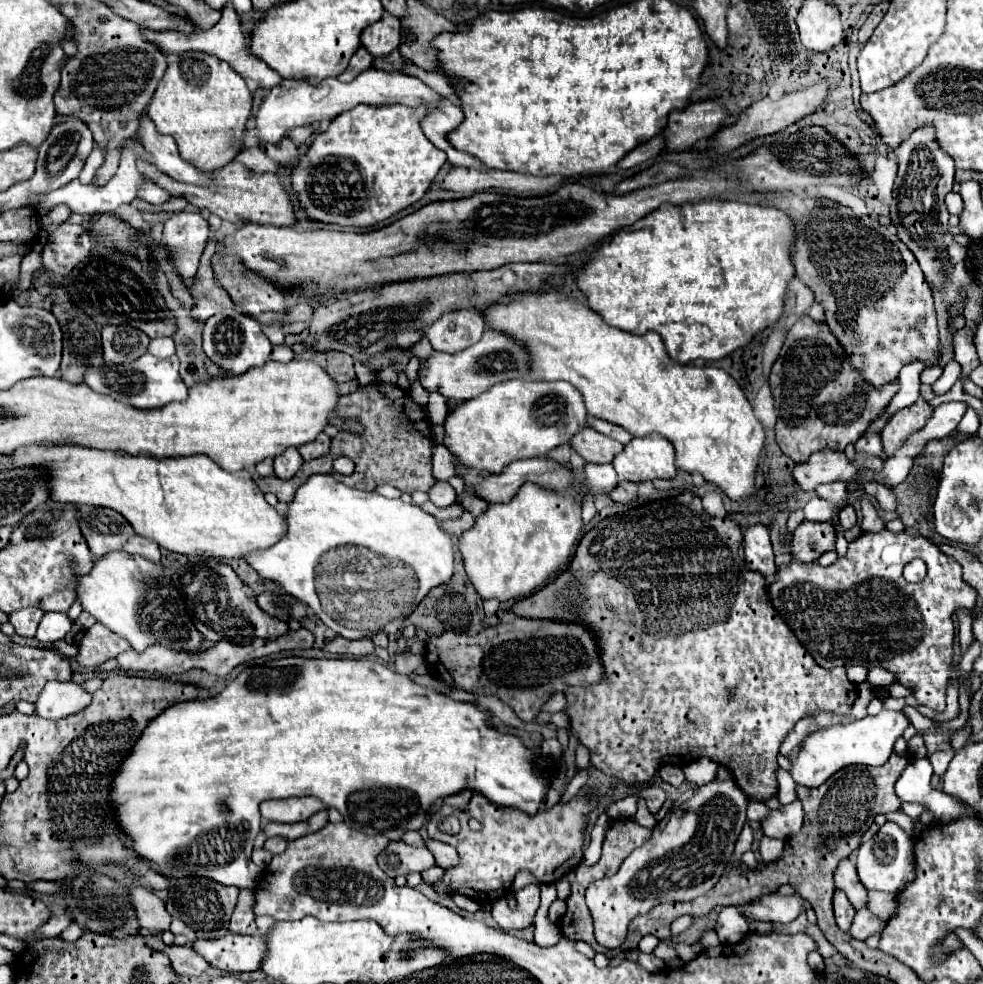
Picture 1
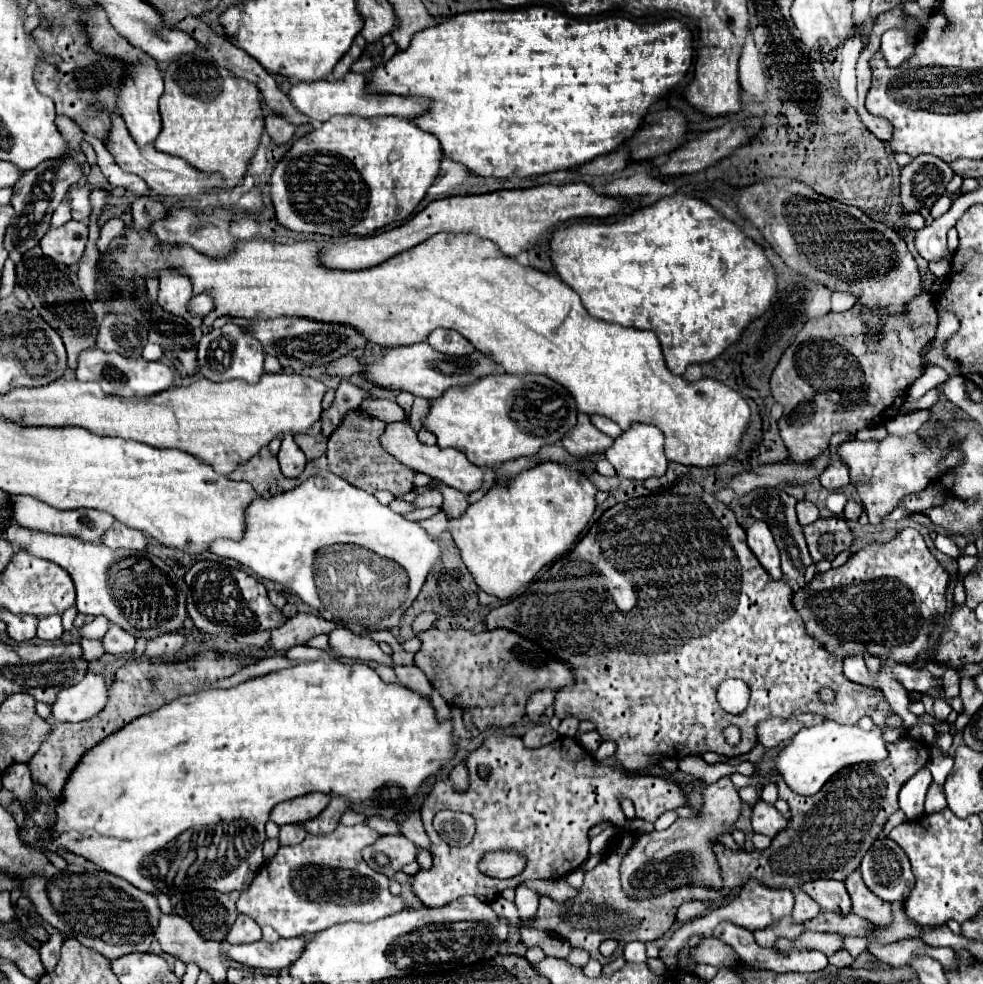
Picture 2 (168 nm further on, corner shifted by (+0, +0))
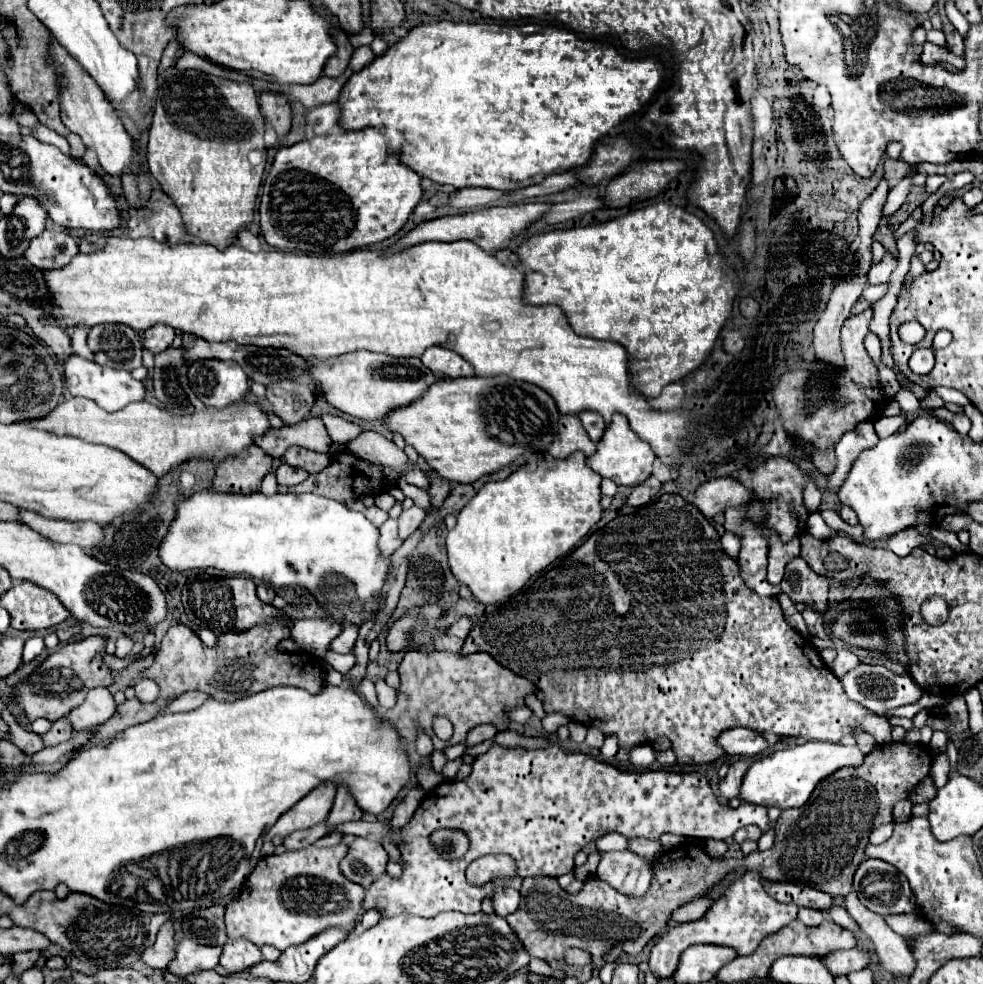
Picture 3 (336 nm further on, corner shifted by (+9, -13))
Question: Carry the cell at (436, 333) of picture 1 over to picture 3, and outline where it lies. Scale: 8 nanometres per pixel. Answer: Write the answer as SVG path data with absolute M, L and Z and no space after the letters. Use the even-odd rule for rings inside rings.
M431 346L431 348L427 348L423 352L421 360L437 376L449 376L449 378L473 376L471 364L467 360L463 360L457 352L447 350L443 346Z

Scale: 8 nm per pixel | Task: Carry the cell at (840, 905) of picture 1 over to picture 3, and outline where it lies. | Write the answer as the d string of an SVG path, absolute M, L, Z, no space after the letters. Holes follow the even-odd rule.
M763 880L765 890L779 902L791 902L797 906L807 906L807 908L815 908L815 910L829 910L835 902L833 896L819 892L815 888L803 888L799 884L767 884L767 880Z

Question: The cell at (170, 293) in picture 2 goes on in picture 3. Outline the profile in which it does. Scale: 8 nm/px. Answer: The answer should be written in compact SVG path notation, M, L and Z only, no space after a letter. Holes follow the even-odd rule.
M155 324L155 326L151 326L151 328L145 332L143 346L149 348L149 350L155 354L155 352L161 352L163 348L171 346L173 338L175 338L175 330L173 330L171 326Z

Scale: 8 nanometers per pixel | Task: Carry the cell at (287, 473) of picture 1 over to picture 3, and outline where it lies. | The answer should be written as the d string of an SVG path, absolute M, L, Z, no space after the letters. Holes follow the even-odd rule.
M281 462L281 466L275 470L275 476L277 476L279 486L295 486L295 484L303 482L309 474L301 468L295 468L295 466L289 466L289 464Z

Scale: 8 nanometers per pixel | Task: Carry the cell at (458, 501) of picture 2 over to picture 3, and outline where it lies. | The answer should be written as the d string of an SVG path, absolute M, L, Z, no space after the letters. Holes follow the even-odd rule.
M401 480L397 482L397 486L401 488L401 492L405 494L405 496L409 496L411 500L413 500L413 504L415 506L419 506L419 508L431 508L431 498L429 498L429 494L425 492L425 490L421 490L421 488L415 488L415 486L411 486L411 484L403 484Z

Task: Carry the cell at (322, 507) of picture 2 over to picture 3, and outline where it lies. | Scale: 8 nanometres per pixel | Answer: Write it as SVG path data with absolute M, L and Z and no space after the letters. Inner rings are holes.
M207 490L207 492L197 492L193 494L191 498L187 498L185 502L179 504L177 508L177 516L167 532L167 536L163 538L161 546L159 546L159 556L163 560L163 564L171 570L191 570L191 568L217 568L217 570L223 570L227 574L233 574L233 576L245 576L249 580L257 580L259 584L273 584L273 586L299 586L303 588L307 594L311 594L317 604L325 610L325 620L329 622L335 622L341 624L343 628L353 624L353 626L361 626L365 620L371 618L373 612L379 610L379 604L381 604L381 596L375 596L383 590L385 586L385 580L387 580L387 574L391 572L391 556L385 556L381 550L379 550L379 528L369 522L365 518L363 512L355 512L355 510L349 510L345 504L341 502L335 502L333 498L325 498L325 496L317 496L317 494L283 494L283 492L277 492L275 496L263 496L261 492L255 492L255 494L215 494L213 490Z

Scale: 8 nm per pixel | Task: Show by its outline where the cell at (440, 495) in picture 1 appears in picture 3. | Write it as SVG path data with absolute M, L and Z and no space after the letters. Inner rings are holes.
M411 506L411 508L403 510L401 516L399 516L399 536L409 538L419 528L419 524L425 518L425 514L427 512L423 508L419 508L419 506Z

